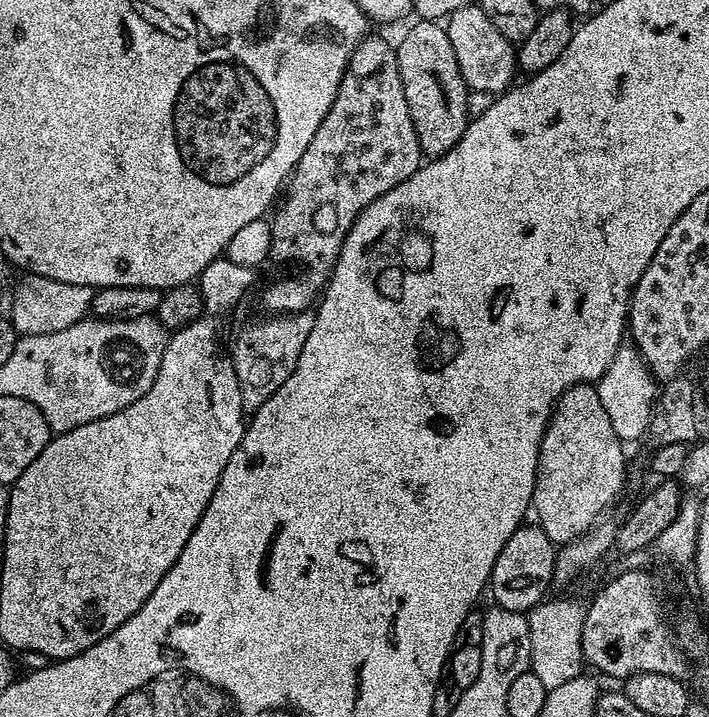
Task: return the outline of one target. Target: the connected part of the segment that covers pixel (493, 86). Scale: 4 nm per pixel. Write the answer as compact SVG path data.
M473 2L470 6L452 13L447 17L446 27L450 46L454 46L454 58L458 58L458 70L462 70L462 78L469 89L493 94L507 92L513 83L512 75L517 75L518 72L517 49L513 41L507 40L494 26L494 22L486 18L479 3Z

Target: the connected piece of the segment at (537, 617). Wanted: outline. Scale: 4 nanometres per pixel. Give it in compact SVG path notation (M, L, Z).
M591 595L552 599L540 601L526 614L530 626L529 669L541 679L542 686L546 686L548 691L583 675L586 661L582 650L582 627L589 613Z

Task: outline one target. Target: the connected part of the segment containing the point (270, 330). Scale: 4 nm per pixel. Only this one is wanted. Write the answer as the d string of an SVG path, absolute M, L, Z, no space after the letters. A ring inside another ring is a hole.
M315 311L293 312L291 314L272 314L268 320L256 320L248 324L236 336L236 345L231 345L232 365L238 374L238 382L242 390L242 402L245 413L257 412L271 398L274 390L290 378L294 366L298 366L298 358L302 354L302 346L306 346L306 338L314 326Z

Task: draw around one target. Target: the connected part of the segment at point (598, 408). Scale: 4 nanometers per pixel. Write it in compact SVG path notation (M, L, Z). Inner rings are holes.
M579 384L562 394L556 408L548 419L538 454L538 470L534 482L531 511L536 512L535 523L544 531L546 538L557 546L563 546L585 536L596 527L600 516L624 492L624 475L628 468L624 465L625 441L620 439L614 422L606 415L606 406L598 398L598 390L590 384Z

